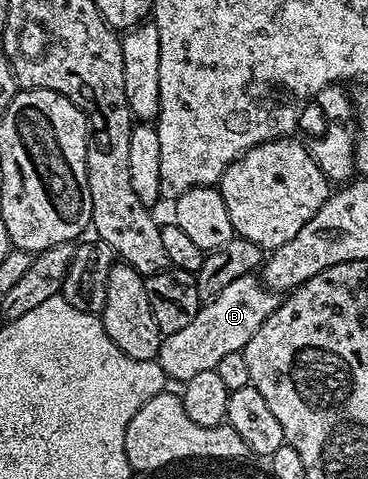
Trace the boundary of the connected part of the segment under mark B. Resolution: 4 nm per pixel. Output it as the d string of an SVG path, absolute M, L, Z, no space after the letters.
M255 274L238 277L238 281L226 285L218 297L203 304L189 325L183 326L178 333L170 333L161 338L158 362L164 374L172 381L186 381L194 377L194 373L215 371L222 357L244 350L250 337L262 329L262 321L274 313L277 302L277 292L268 290Z

